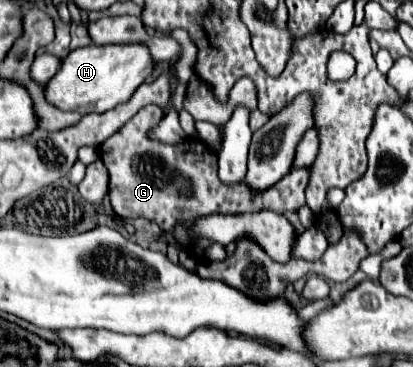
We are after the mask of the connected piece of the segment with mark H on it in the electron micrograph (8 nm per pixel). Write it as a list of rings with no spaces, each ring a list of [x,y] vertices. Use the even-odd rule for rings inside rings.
[[[141,43],[125,45],[87,45],[71,51],[59,73],[45,85],[47,101],[63,111],[103,113],[131,99],[133,91],[147,81],[155,69],[155,59],[149,53],[149,47]]]

